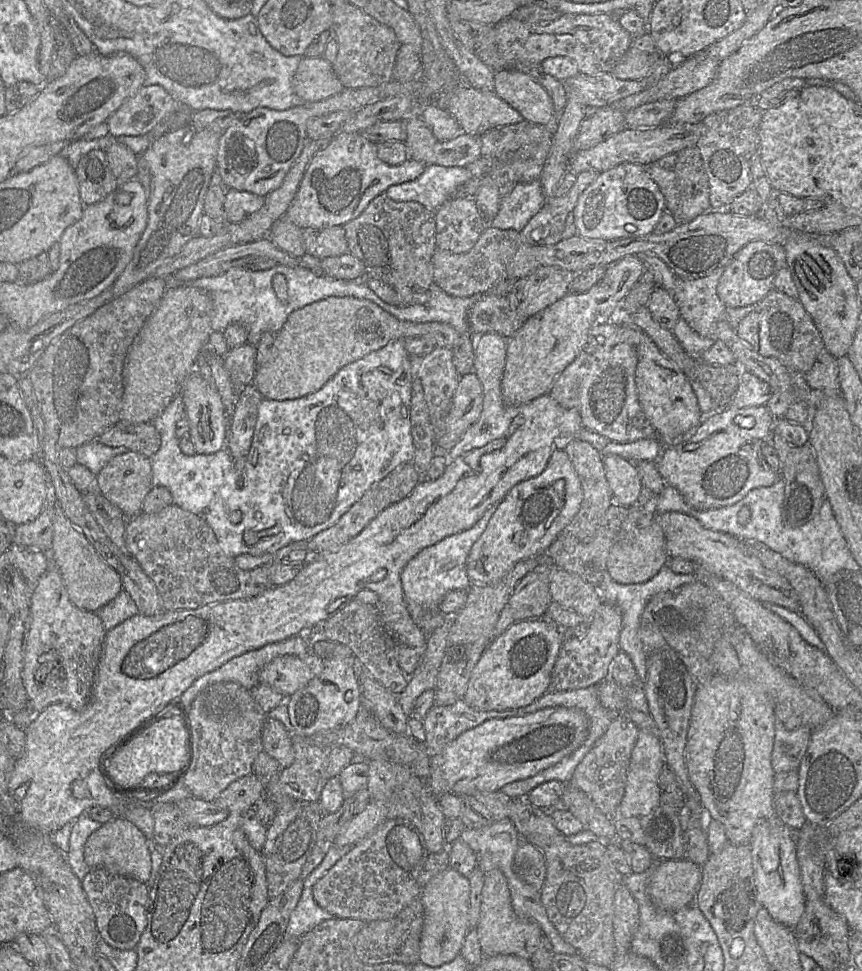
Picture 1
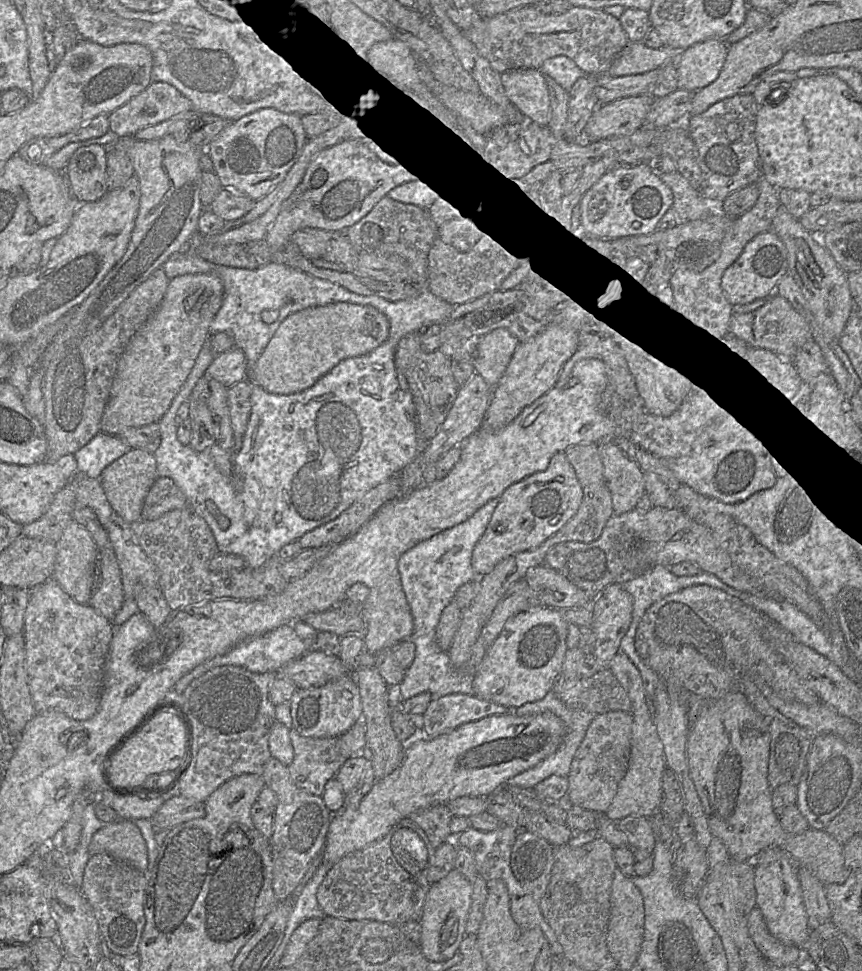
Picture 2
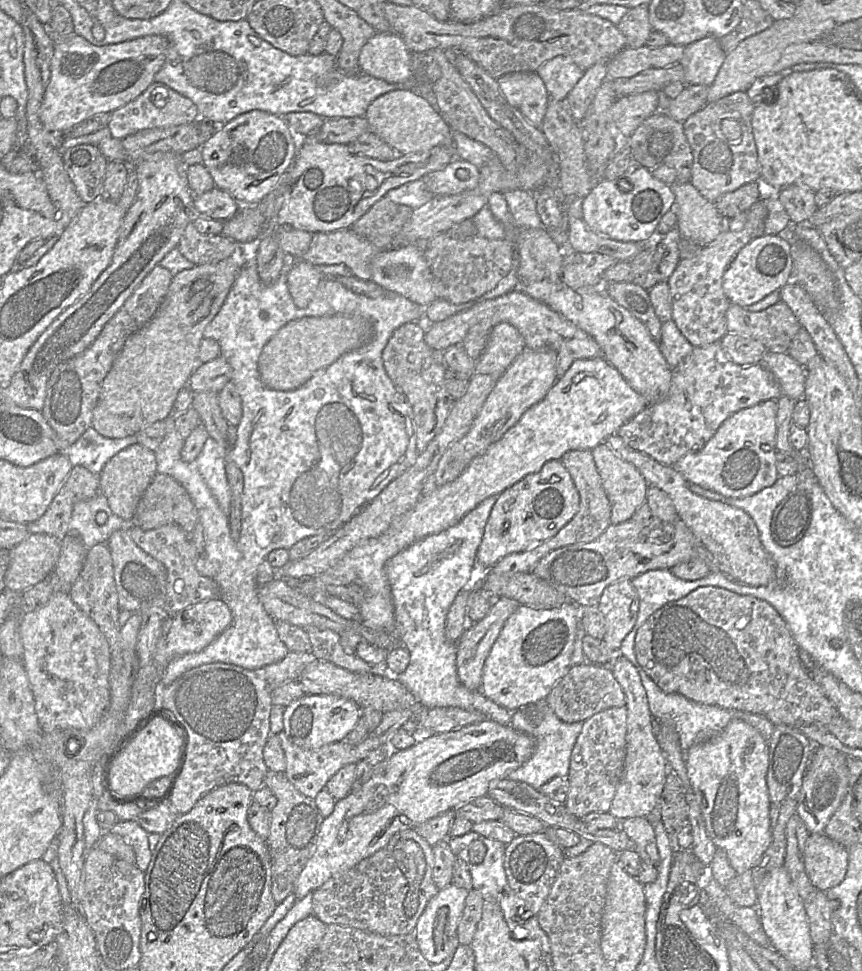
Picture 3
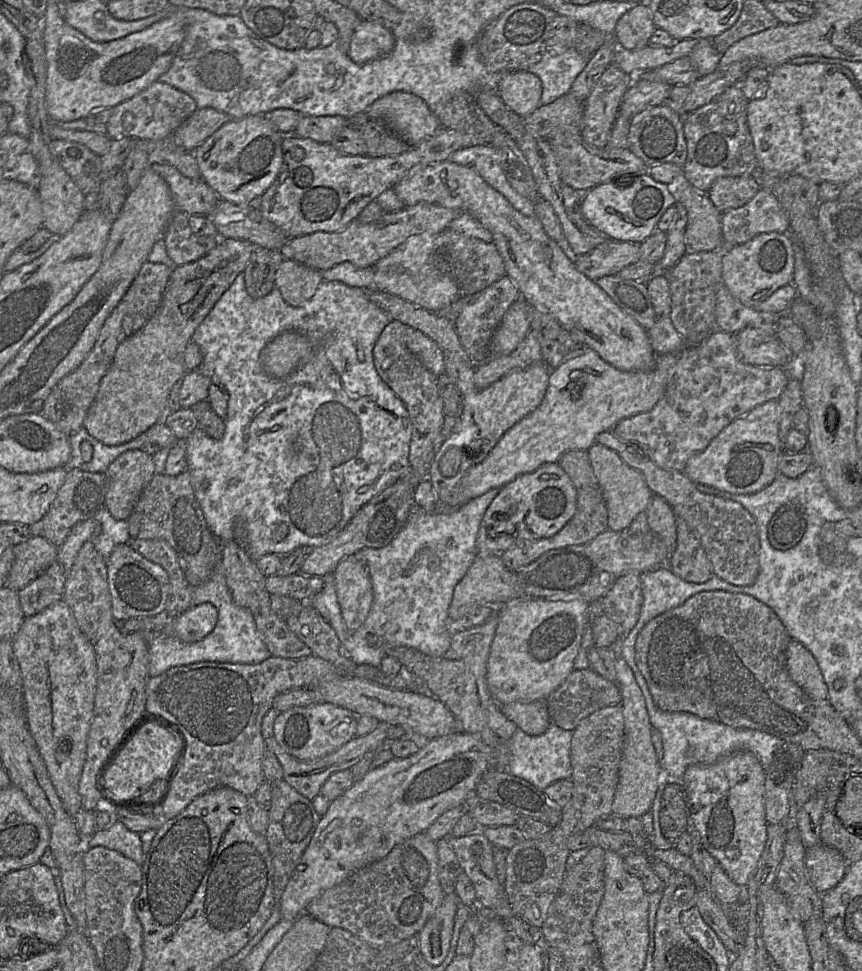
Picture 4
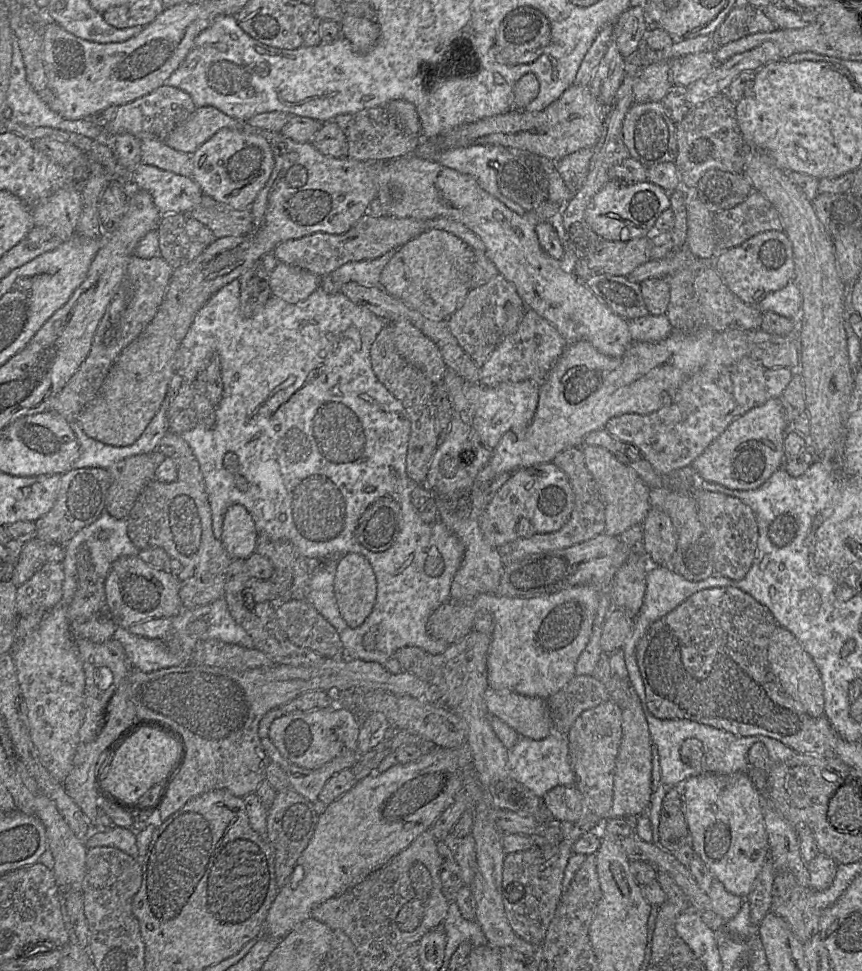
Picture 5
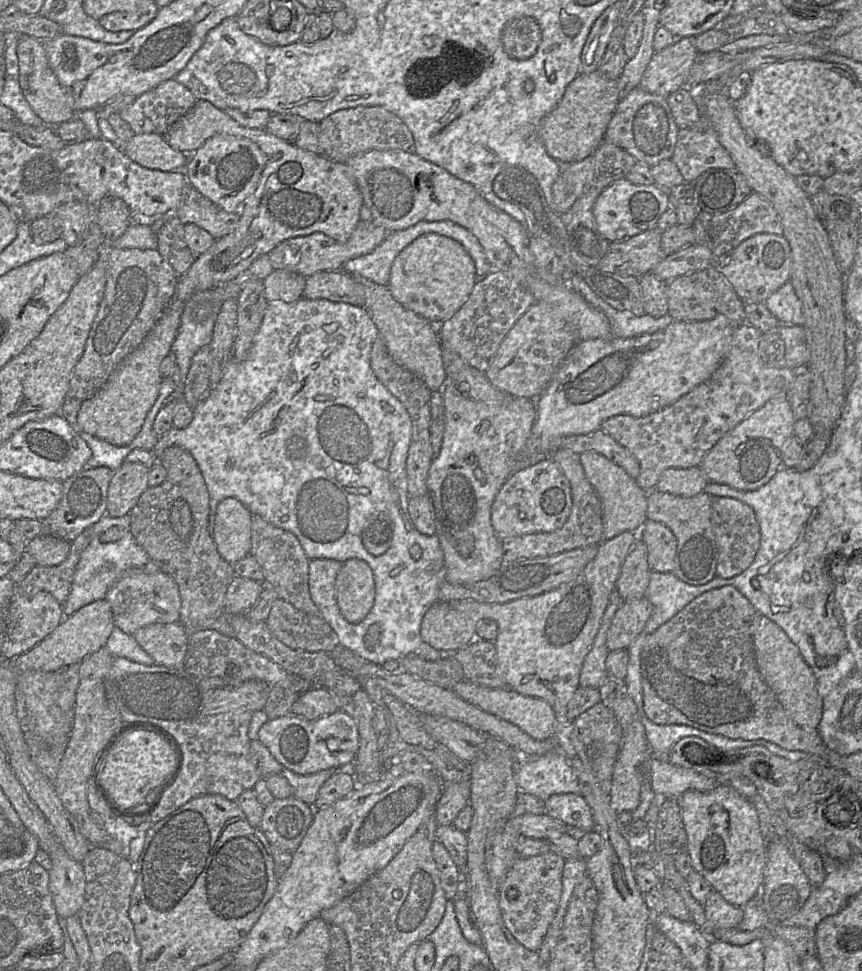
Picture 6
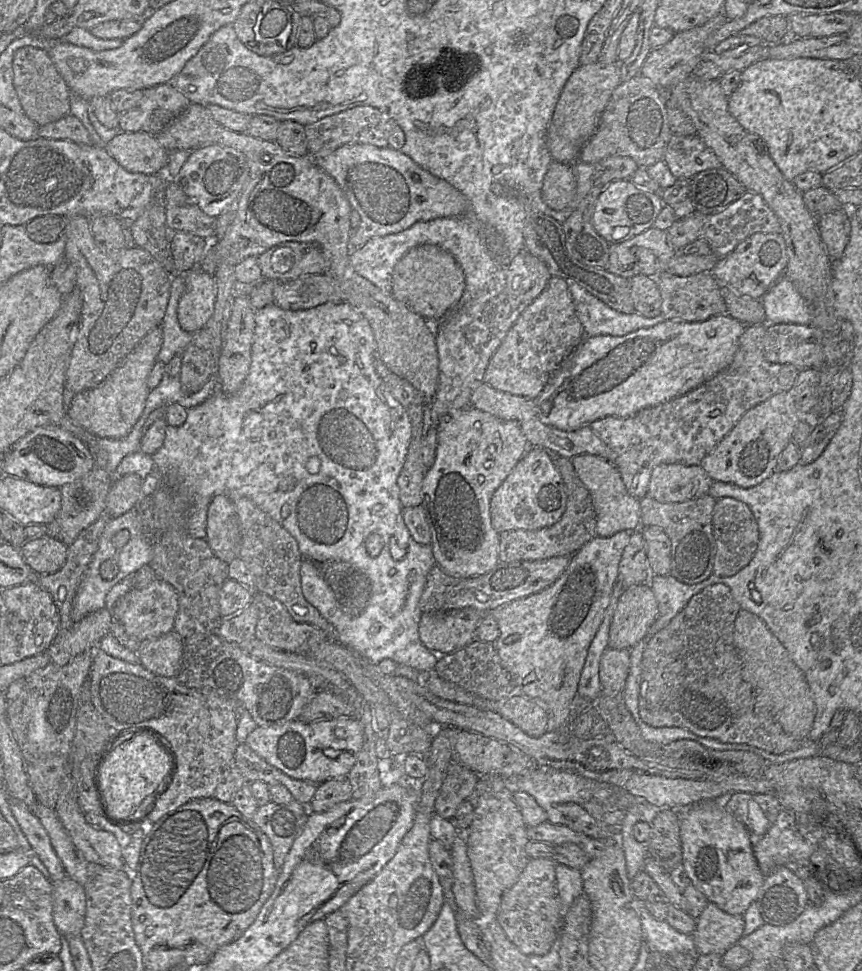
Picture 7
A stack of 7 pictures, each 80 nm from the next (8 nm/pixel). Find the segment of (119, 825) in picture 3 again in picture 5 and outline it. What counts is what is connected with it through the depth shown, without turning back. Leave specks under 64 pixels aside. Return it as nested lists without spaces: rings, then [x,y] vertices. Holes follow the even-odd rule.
[[[111,826],[109,829],[93,829],[85,840],[87,849],[113,847],[138,859],[137,835],[129,828]]]

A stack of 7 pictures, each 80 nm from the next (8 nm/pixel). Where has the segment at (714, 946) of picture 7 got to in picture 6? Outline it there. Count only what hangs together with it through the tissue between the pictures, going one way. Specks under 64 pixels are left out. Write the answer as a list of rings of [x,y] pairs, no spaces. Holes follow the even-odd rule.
[[[711,889],[705,904],[704,912],[706,927],[700,927],[703,933],[712,941],[713,934],[722,929],[737,929],[743,919],[743,908],[727,902],[722,895]]]

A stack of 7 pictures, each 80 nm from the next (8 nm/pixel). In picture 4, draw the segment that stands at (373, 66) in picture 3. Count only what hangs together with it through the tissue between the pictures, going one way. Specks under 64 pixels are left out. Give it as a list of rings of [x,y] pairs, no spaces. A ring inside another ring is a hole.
[[[362,20],[355,29],[348,55],[357,64],[387,57],[395,46],[396,38],[383,25]]]

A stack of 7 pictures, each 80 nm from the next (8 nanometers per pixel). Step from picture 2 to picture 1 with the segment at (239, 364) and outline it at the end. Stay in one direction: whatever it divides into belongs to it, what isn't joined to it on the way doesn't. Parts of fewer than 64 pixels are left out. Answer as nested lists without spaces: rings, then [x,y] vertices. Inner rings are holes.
[[[244,343],[231,348],[224,355],[224,366],[237,386],[245,387],[254,380],[257,370],[257,347]]]

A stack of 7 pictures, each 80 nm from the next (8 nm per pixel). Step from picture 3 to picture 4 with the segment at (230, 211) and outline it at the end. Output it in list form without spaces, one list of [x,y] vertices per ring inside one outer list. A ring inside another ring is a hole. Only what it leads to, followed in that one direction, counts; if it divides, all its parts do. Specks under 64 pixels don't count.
[[[150,161],[151,167],[167,183],[177,210],[187,214],[208,215],[215,207],[219,196],[203,180],[183,176],[175,167]]]

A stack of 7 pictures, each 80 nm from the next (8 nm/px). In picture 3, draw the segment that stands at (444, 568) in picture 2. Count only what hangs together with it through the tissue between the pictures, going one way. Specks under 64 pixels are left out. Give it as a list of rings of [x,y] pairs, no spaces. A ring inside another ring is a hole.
[[[493,495],[484,499],[454,526],[420,539],[393,556],[386,564],[386,575],[391,588],[395,613],[395,629],[391,636],[395,636],[410,654],[407,668],[396,677],[399,682],[425,708],[452,706],[476,710],[487,719],[501,725],[510,725],[512,711],[496,704],[480,691],[466,688],[460,682],[456,670],[456,642],[449,640],[445,633],[447,613],[455,596],[472,579],[474,573],[480,571],[476,565],[476,554],[497,497],[498,495]]]

